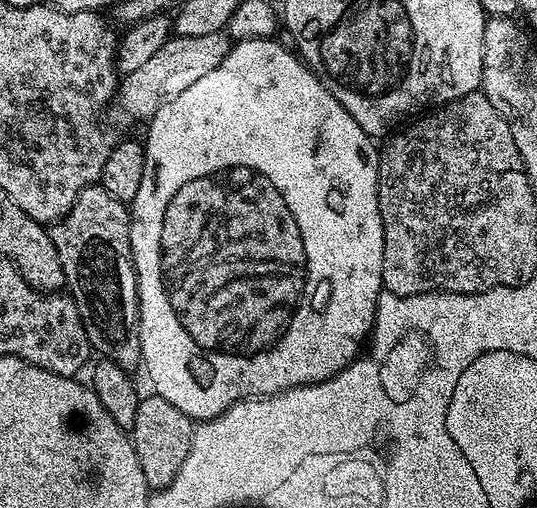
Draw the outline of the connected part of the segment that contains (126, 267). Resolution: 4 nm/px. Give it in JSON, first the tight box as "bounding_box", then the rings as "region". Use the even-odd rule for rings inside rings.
{"bounding_box":[50,184,141,372],"region":[[[97,184],[88,186],[74,200],[68,215],[53,222],[50,233],[54,248],[58,248],[58,260],[62,260],[62,272],[67,289],[76,302],[80,323],[86,328],[88,342],[97,355],[116,362],[126,371],[132,372],[141,365],[140,356],[140,296],[136,293],[136,268],[132,265],[130,228],[132,215],[125,203],[114,200],[110,192]]]}

